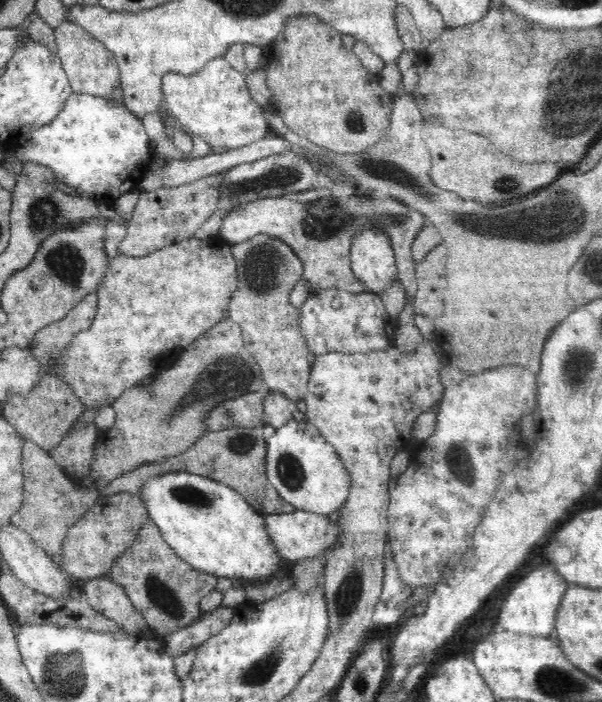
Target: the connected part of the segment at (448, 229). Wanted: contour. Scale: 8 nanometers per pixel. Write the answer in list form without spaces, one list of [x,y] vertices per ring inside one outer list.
[[[395,96],[394,107],[392,108],[392,116],[390,116],[390,132],[388,132],[382,140],[374,144],[374,148],[366,148],[366,152],[352,152],[350,154],[342,154],[341,152],[334,152],[327,148],[322,148],[317,144],[312,144],[310,141],[298,137],[296,133],[291,132],[290,129],[284,124],[282,118],[276,113],[269,114],[264,112],[264,117],[268,121],[268,126],[271,135],[275,137],[284,138],[289,142],[292,142],[302,149],[306,149],[306,153],[310,155],[310,162],[322,161],[322,166],[316,170],[319,175],[326,176],[328,171],[334,169],[336,175],[346,175],[348,181],[352,179],[354,186],[358,186],[360,191],[366,191],[367,193],[375,193],[382,197],[394,197],[397,201],[400,201],[407,208],[422,213],[428,220],[428,222],[435,227],[438,227],[440,235],[442,235],[442,242],[446,245],[446,278],[447,287],[444,294],[443,313],[442,316],[434,319],[434,332],[435,338],[438,344],[448,355],[450,363],[456,365],[463,373],[485,373],[490,370],[500,371],[500,368],[504,368],[506,364],[524,364],[528,366],[534,374],[540,372],[540,352],[544,347],[544,342],[548,340],[550,332],[570,314],[576,310],[576,302],[572,300],[550,300],[546,298],[546,308],[542,312],[538,312],[536,316],[536,328],[530,326],[530,340],[526,340],[528,336],[524,332],[520,332],[520,328],[514,328],[512,332],[506,330],[506,340],[504,342],[498,342],[494,340],[494,336],[490,336],[492,332],[492,326],[498,324],[498,326],[508,326],[510,322],[498,322],[496,314],[488,316],[486,314],[486,302],[502,302],[502,306],[510,306],[506,304],[506,296],[502,296],[502,278],[516,278],[516,280],[524,280],[526,282],[526,276],[524,276],[524,270],[530,272],[530,270],[544,270],[542,276],[554,276],[558,278],[556,272],[568,272],[570,270],[570,264],[564,262],[564,254],[554,246],[554,244],[530,244],[530,242],[512,242],[512,240],[504,240],[504,237],[492,236],[490,226],[490,208],[484,208],[482,204],[474,204],[474,200],[460,200],[458,196],[454,196],[454,192],[442,192],[442,188],[434,188],[432,179],[430,179],[430,152],[422,140],[422,114],[418,112],[418,106],[414,102],[412,96]]]

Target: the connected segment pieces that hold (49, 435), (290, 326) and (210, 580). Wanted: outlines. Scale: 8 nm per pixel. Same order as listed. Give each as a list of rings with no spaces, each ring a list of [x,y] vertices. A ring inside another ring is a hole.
[[[42,375],[32,387],[29,395],[14,393],[7,398],[2,410],[3,417],[18,431],[23,440],[37,444],[50,453],[62,440],[62,436],[77,422],[83,413],[84,405],[70,389],[70,385],[58,375]]]
[[[267,234],[231,245],[231,251],[236,259],[238,284],[229,302],[229,319],[240,325],[246,349],[256,359],[269,392],[281,392],[295,403],[305,400],[310,352],[300,331],[298,307],[290,304],[290,292],[303,278],[304,265],[283,240]]]
[[[152,522],[142,526],[142,530],[138,532],[132,548],[121,554],[117,564],[110,572],[110,576],[112,576],[114,583],[124,588],[137,612],[144,616],[149,629],[164,636],[192,625],[202,616],[202,611],[199,607],[200,601],[204,596],[210,595],[216,589],[218,580],[216,576],[199,572],[184,560],[181,560],[170,545],[166,543],[158,530],[158,526]]]

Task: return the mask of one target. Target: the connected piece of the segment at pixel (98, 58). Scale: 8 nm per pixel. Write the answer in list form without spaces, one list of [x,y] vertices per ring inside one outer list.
[[[70,21],[62,22],[60,26],[54,28],[54,40],[57,55],[63,64],[73,93],[108,97],[121,86],[119,67],[114,54],[82,26]]]

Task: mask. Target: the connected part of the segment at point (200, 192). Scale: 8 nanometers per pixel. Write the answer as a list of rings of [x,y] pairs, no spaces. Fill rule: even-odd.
[[[220,172],[192,184],[142,191],[133,216],[128,221],[126,236],[118,246],[119,254],[143,257],[164,246],[194,238],[194,232],[221,206],[219,192],[224,175],[225,172]]]

